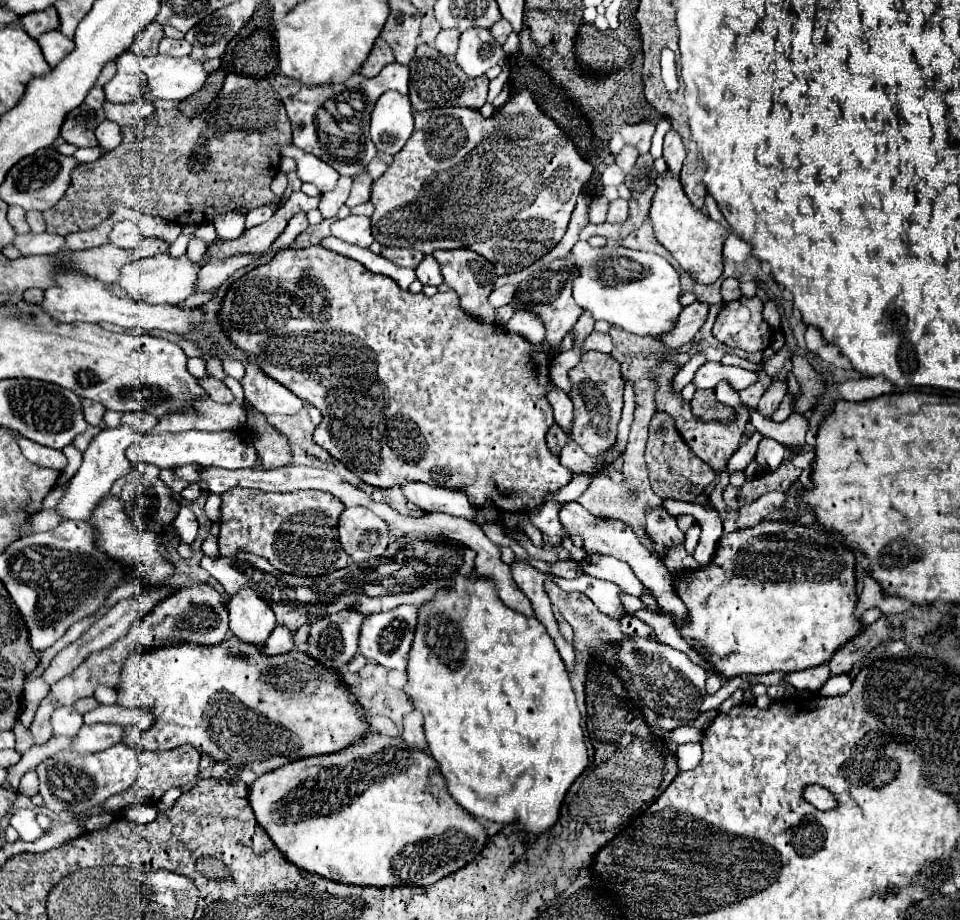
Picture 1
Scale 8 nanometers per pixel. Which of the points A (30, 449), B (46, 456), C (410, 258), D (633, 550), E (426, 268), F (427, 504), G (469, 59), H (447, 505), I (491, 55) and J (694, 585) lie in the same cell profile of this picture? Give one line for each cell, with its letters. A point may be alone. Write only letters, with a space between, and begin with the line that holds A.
A B
C
D
E
F H
G I
J

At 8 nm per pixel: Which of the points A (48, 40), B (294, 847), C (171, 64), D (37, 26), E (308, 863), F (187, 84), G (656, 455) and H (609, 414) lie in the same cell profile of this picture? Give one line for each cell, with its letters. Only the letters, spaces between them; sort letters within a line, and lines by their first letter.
A
B E
C F
D
G
H

